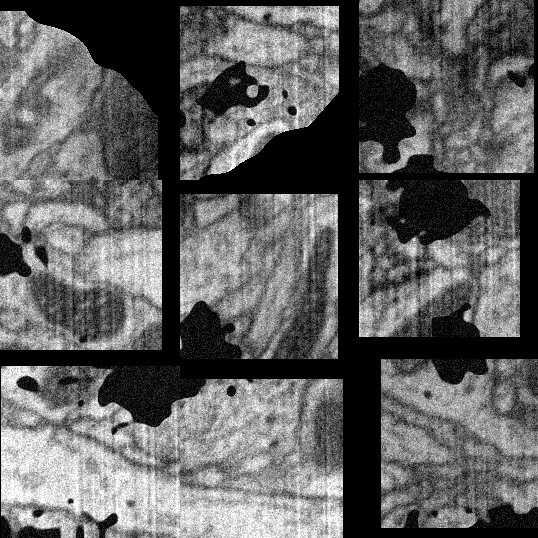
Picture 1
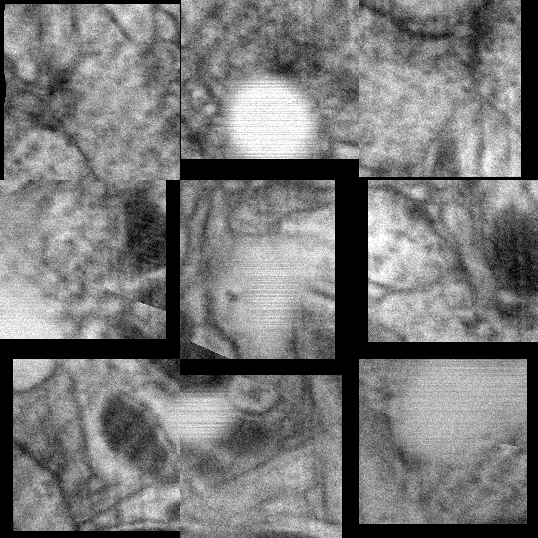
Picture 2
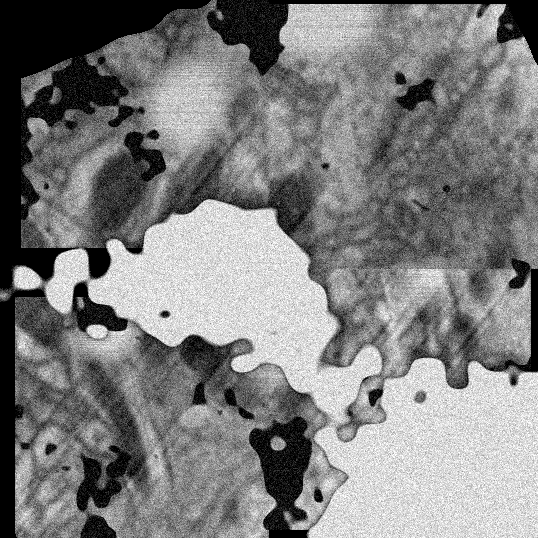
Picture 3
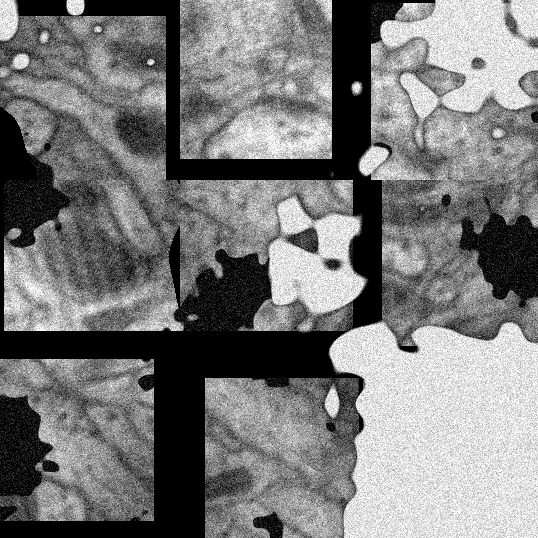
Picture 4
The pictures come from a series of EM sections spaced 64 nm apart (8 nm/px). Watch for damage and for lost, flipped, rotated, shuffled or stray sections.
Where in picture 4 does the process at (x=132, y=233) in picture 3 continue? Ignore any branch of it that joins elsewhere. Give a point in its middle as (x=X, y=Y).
(x=409, y=257)

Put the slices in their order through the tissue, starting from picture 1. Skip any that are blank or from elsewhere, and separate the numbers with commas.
1, 4, 2, 3

